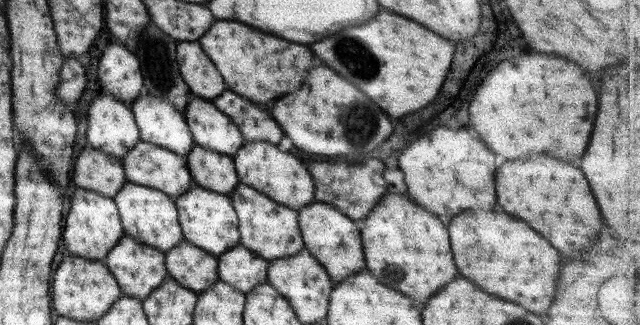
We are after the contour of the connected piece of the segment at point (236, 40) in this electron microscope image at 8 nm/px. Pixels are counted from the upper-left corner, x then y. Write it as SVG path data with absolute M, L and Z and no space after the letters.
M215 20L197 43L223 78L225 90L258 106L303 88L308 70L312 68L312 54L308 48L228 20Z

